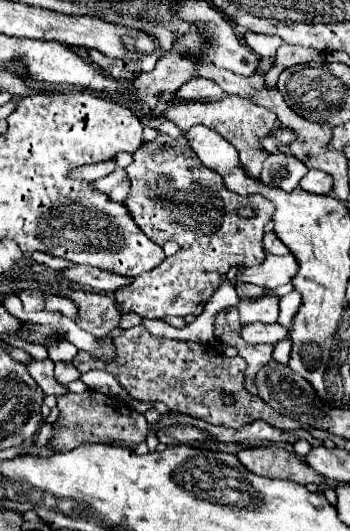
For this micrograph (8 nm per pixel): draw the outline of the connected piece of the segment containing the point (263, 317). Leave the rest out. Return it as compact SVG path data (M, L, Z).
M257 297L257 299L241 299L237 305L239 319L243 325L247 323L277 323L279 317L279 297Z

